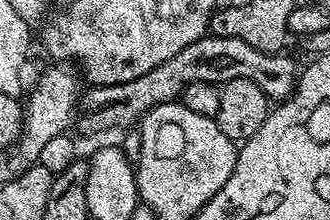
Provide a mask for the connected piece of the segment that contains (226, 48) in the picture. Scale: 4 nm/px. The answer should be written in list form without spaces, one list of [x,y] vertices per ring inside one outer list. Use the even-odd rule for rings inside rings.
[[[216,33],[206,34],[199,41],[187,45],[187,49],[179,49],[179,53],[175,53],[175,57],[163,61],[163,65],[155,65],[155,69],[151,69],[151,73],[143,73],[143,77],[135,77],[135,81],[116,83],[110,87],[90,86],[79,103],[81,110],[79,127],[81,123],[81,127],[85,131],[101,131],[104,127],[132,128],[134,125],[140,124],[141,119],[149,110],[164,103],[180,100],[183,89],[187,89],[187,85],[191,85],[195,81],[207,81],[218,85],[224,85],[236,79],[255,81],[255,85],[259,85],[259,89],[263,89],[263,93],[268,99],[284,101],[292,95],[293,88],[297,86],[299,80],[299,67],[297,69],[296,61],[288,59],[287,56],[288,54],[285,53],[268,55],[259,49],[251,49],[251,45],[247,45],[247,41],[228,39]]]

